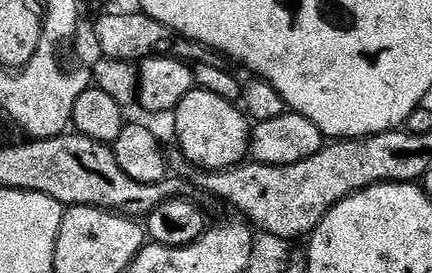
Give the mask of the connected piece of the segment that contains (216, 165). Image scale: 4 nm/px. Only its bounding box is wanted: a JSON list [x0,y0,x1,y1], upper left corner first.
[172,88,251,171]

